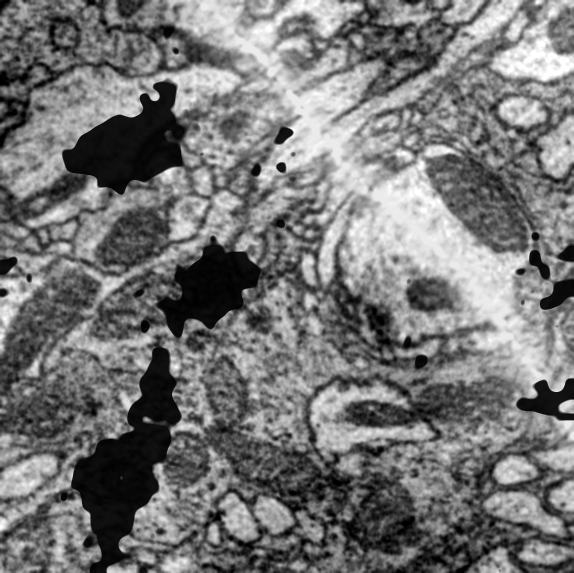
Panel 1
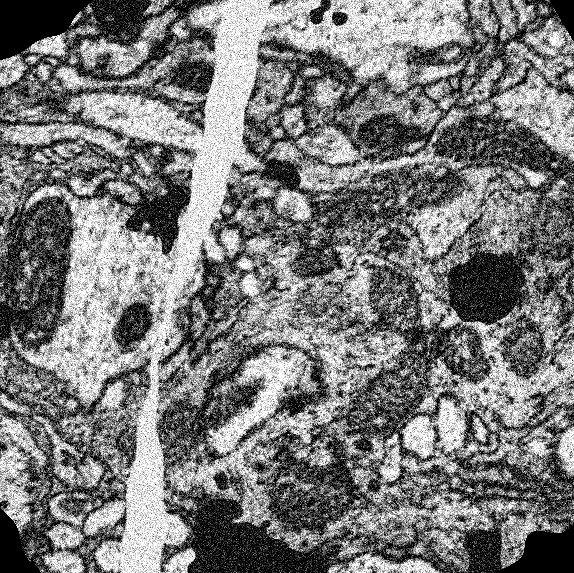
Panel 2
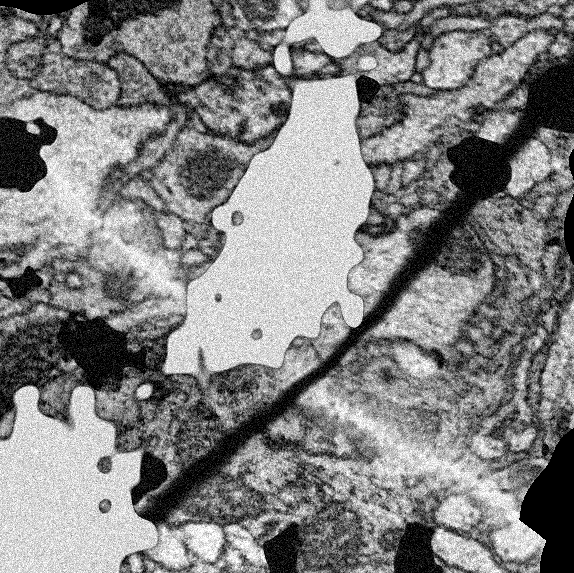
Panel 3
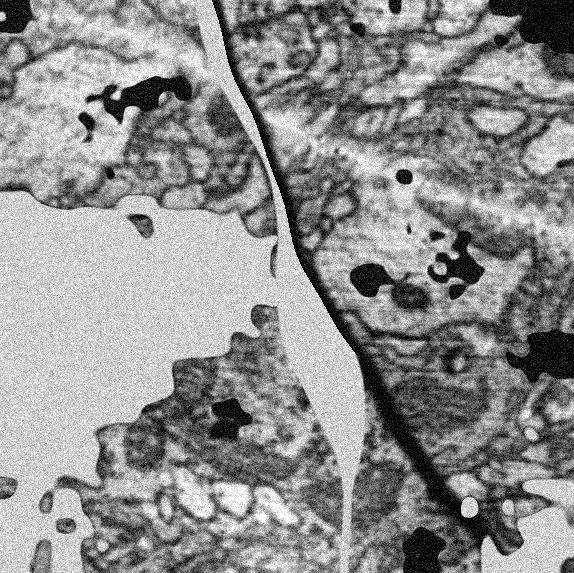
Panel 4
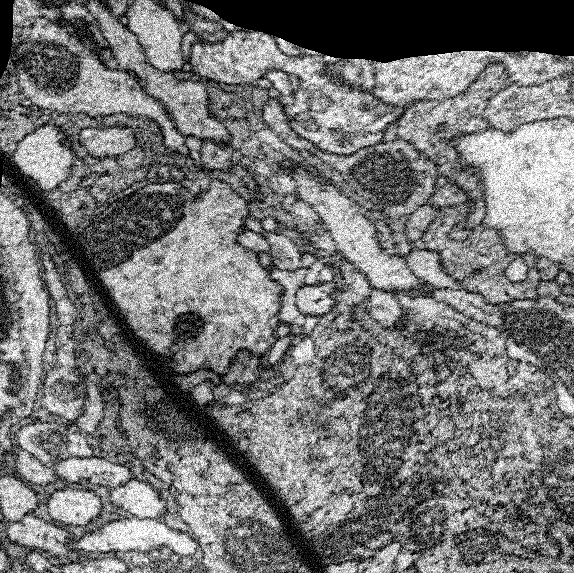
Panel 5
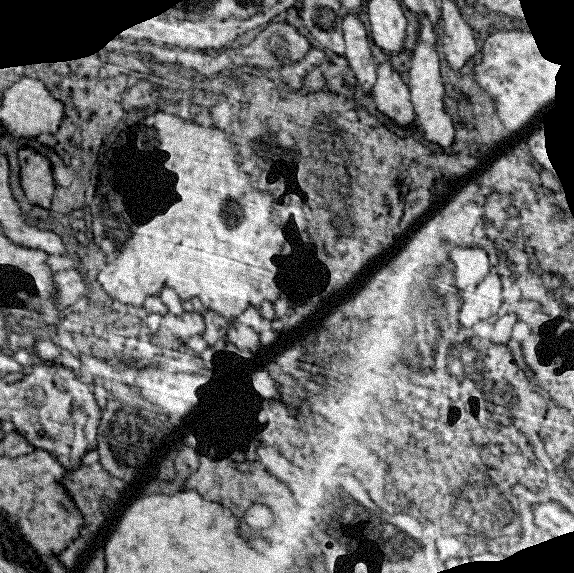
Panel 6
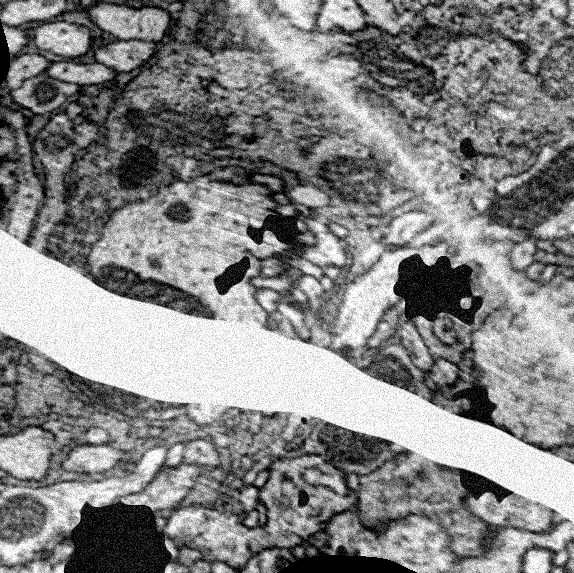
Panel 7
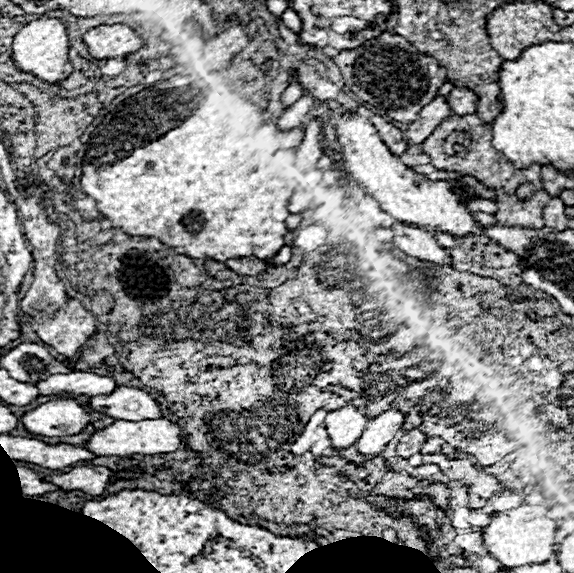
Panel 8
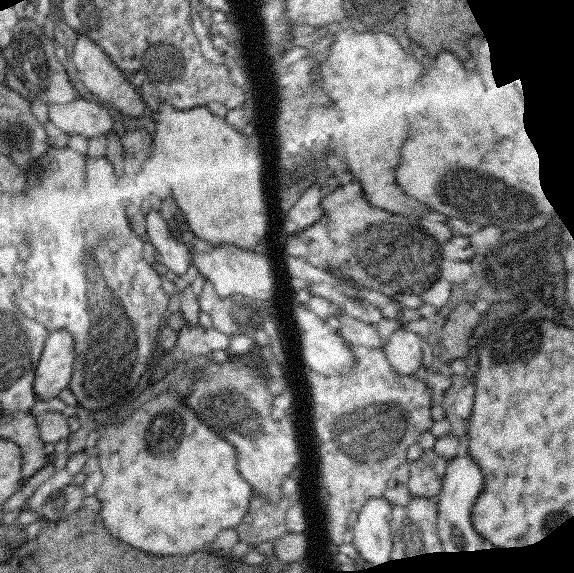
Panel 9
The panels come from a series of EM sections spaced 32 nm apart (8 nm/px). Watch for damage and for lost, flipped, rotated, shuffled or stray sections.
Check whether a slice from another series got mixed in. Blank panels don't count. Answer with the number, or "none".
9

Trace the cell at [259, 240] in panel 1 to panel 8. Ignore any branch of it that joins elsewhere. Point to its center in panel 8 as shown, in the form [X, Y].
[410, 240]

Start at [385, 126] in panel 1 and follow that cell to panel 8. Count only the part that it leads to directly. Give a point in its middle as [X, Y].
[219, 51]

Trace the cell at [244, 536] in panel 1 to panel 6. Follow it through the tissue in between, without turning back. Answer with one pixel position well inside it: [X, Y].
[486, 300]

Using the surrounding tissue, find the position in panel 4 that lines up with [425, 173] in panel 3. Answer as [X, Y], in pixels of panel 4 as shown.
[417, 119]

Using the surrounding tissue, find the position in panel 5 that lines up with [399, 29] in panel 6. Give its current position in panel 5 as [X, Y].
[87, 516]

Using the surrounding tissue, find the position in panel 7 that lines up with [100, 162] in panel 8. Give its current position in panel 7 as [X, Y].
[110, 274]

